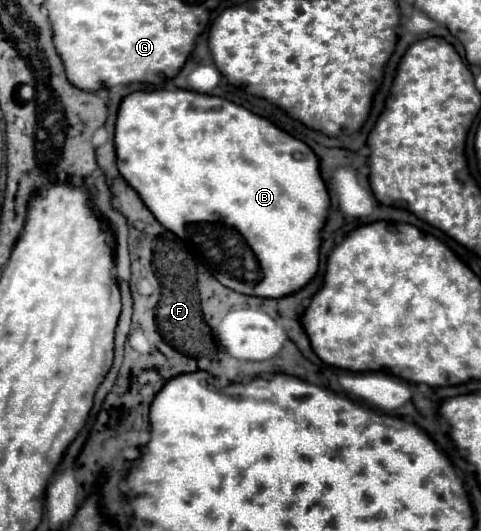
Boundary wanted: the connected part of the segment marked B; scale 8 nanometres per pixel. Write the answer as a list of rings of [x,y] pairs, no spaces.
[[[155,90],[123,98],[115,126],[115,148],[121,176],[139,192],[153,216],[175,236],[185,238],[197,262],[227,288],[247,296],[283,298],[315,278],[321,230],[331,198],[321,178],[319,158],[305,142],[225,98],[191,90]]]

